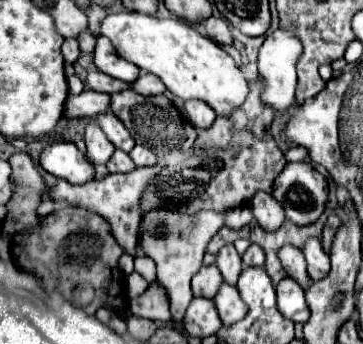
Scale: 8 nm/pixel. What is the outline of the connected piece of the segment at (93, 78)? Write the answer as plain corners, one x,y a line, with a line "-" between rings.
99,70
89,72
87,82
89,82
89,88
93,88
93,90
97,90
97,92
105,92
105,94
113,94
113,92
121,92
121,90
125,90
125,88
131,88
129,82
111,78
111,76
107,76
107,74
99,72

